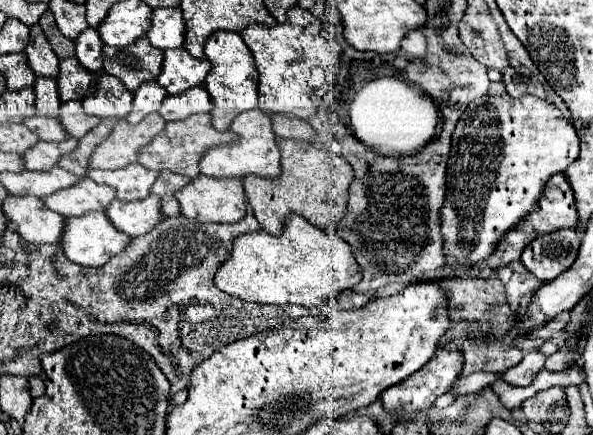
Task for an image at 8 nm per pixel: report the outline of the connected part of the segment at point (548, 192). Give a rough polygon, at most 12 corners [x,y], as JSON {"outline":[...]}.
{"outline":[[563,173],[537,205],[499,239],[483,267],[519,261],[539,235],[577,225],[575,197]]}

